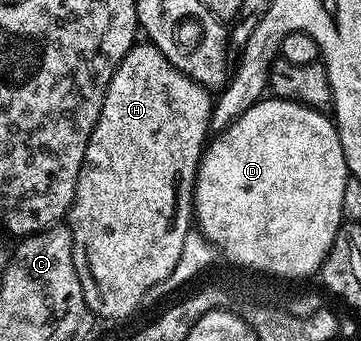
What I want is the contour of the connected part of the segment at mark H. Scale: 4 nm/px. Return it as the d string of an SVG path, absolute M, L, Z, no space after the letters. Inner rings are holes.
M148 42L134 43L133 49L121 59L121 65L115 70L105 91L99 122L87 141L87 150L83 158L83 166L79 170L73 206L69 209L67 217L67 227L71 230L73 239L75 274L79 278L79 286L83 286L83 298L89 309L93 311L94 317L106 316L109 320L121 320L124 316L131 315L136 308L142 307L143 294L147 294L151 286L163 282L163 278L167 278L167 274L175 270L175 262L179 262L179 254L183 254L183 238L187 238L187 234L191 231L191 221L195 216L193 190L197 182L197 167L201 164L202 155L207 147L207 137L210 135L209 119L212 113L213 100L207 89L202 84L195 83L175 66L171 66L171 62L167 62L165 55L155 45Z

